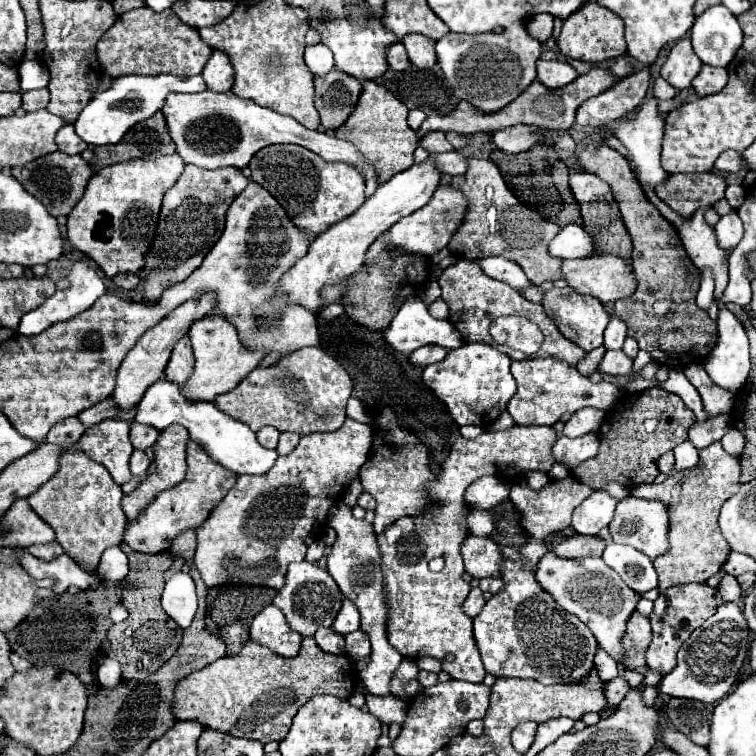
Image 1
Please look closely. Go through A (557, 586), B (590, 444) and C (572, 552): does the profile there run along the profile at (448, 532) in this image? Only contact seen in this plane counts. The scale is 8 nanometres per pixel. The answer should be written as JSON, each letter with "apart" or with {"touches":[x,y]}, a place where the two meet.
{"A":"apart","B":{"touches":[551,450]},"C":"apart"}

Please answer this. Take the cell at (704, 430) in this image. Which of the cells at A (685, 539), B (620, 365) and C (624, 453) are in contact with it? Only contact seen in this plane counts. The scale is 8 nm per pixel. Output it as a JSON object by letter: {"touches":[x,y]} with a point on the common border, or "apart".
{"A":{"touches":[709,445]},"B":"apart","C":{"touches":[688,429]}}

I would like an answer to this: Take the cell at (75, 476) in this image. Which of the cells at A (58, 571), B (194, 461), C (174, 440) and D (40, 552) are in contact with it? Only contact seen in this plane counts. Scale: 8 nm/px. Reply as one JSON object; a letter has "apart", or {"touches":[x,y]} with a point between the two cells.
{"A":{"touches":[72,557]},"B":{"touches":[125,530]},"C":{"touches":[122,509]},"D":{"touches":[61,545]}}

